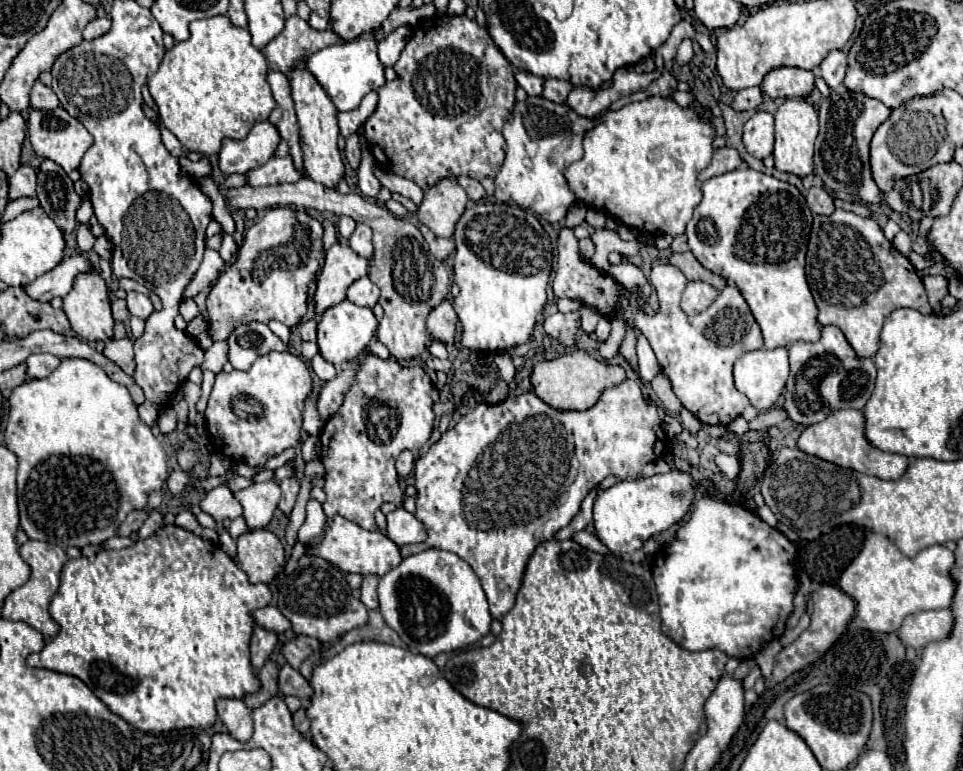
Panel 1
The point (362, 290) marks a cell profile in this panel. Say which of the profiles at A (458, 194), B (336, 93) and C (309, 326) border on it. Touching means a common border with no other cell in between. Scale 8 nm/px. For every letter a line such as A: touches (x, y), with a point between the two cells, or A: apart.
A: apart
B: apart
C: apart

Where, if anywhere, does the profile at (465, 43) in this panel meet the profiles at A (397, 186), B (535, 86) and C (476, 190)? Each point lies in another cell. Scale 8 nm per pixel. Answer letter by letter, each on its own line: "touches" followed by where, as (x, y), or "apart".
A: touches (398, 175)
B: touches (514, 77)
C: touches (468, 176)

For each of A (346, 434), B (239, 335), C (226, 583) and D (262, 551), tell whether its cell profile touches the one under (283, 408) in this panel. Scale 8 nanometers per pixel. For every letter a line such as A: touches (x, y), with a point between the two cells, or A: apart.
A: apart
B: touches (260, 356)
C: apart
D: apart

